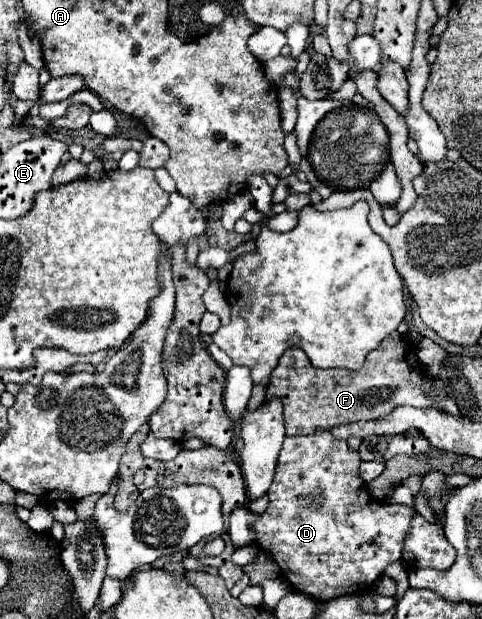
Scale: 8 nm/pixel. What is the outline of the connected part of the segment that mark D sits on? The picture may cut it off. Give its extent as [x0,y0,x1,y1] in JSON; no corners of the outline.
[253,431,413,603]

